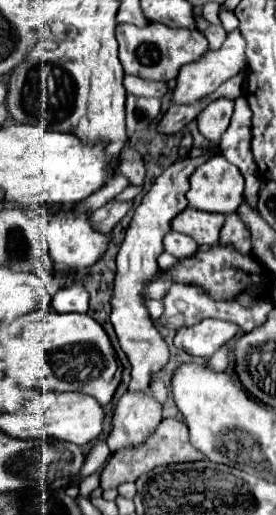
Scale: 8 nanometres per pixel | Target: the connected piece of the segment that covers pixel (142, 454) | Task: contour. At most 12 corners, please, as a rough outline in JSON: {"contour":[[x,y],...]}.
{"contour":[[163,419],[137,449],[117,449],[101,489],[135,481],[155,465],[199,461],[179,419]]}

